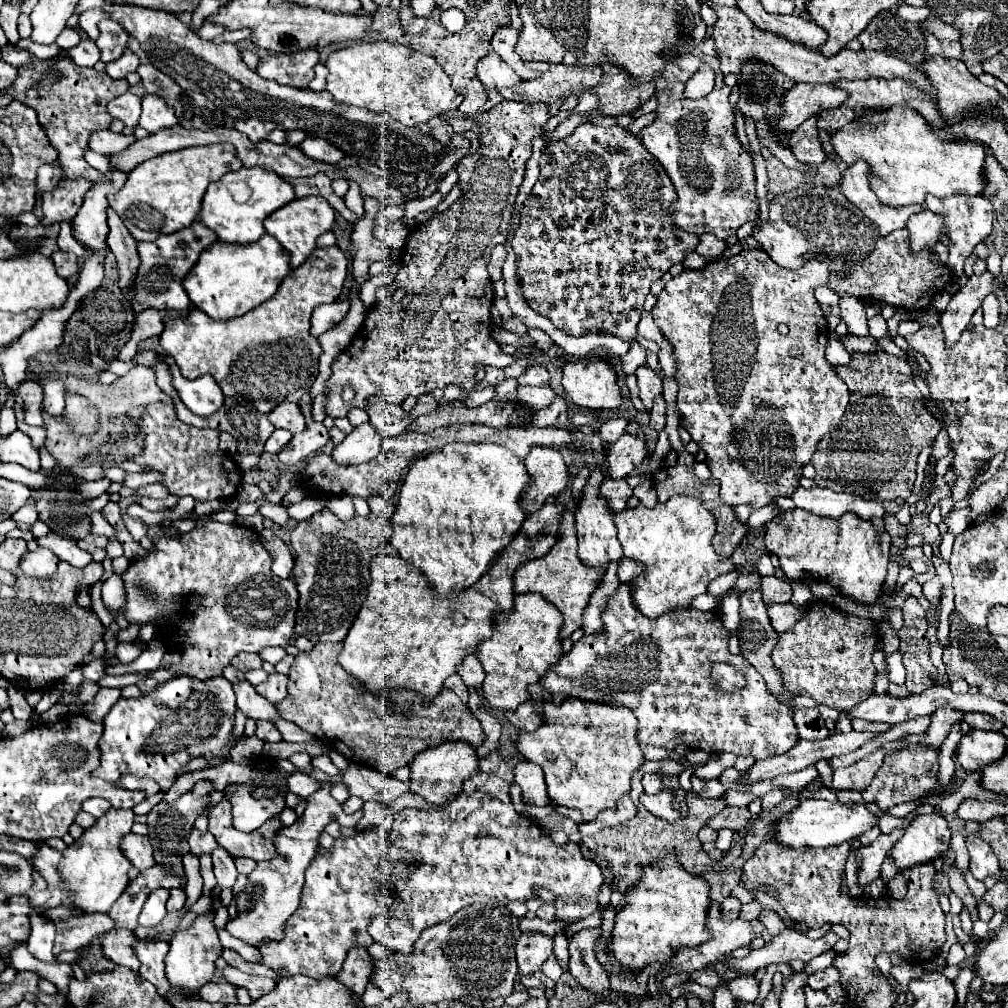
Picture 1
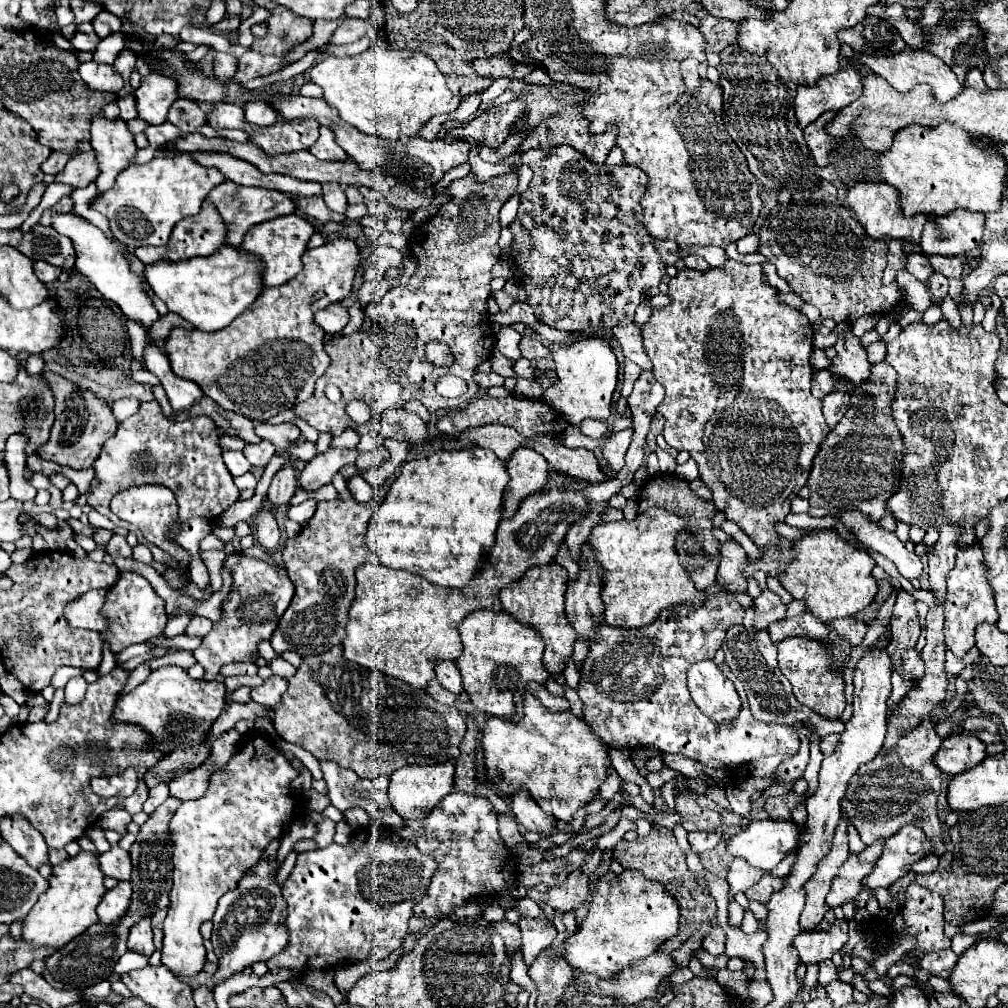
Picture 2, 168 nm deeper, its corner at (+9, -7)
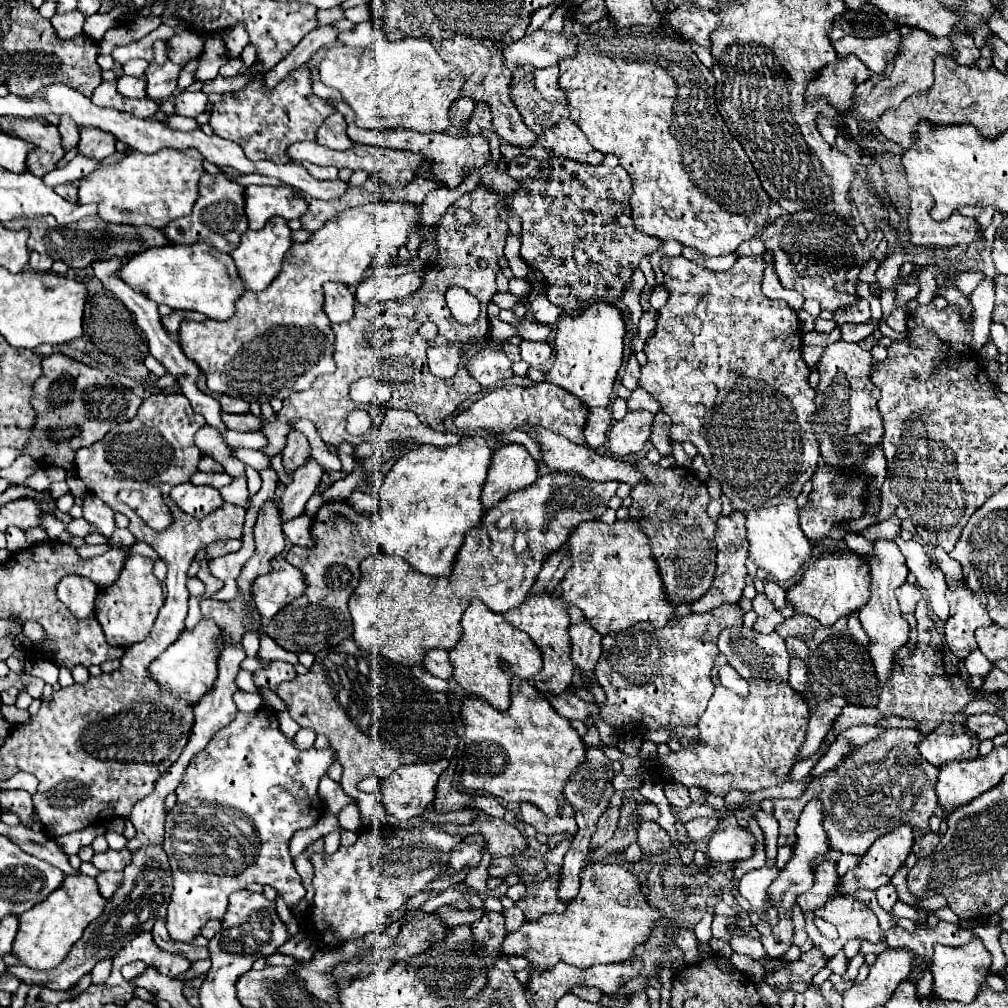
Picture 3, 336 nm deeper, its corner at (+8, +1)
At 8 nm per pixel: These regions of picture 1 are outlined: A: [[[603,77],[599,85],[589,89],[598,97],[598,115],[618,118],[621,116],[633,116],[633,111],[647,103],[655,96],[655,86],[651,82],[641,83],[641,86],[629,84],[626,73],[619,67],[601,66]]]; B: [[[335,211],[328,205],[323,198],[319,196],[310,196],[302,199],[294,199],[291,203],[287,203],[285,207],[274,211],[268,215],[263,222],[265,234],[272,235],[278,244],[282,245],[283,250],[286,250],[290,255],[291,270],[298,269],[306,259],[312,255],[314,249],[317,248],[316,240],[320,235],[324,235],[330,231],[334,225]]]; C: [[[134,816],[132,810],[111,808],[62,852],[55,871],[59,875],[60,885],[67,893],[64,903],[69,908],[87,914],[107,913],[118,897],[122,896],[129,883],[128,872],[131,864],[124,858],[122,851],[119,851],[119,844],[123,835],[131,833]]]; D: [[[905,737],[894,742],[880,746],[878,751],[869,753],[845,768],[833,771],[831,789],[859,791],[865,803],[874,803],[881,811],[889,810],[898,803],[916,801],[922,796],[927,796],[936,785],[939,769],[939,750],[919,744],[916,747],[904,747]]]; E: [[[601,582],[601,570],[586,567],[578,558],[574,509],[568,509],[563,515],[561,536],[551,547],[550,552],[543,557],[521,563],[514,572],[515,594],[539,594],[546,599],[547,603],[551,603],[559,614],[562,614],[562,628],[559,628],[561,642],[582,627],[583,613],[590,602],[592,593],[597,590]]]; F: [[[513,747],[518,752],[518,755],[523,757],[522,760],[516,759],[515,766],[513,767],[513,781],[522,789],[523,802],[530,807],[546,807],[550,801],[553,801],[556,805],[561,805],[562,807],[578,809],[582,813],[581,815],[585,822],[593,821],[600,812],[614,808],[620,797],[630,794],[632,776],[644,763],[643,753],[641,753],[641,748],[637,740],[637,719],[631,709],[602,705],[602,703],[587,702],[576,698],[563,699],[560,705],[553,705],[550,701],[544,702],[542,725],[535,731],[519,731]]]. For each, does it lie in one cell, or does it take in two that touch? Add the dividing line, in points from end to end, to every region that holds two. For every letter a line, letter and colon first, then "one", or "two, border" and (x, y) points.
A: one
B: one
C: one
D: two, border (905, 748), (888, 753), (873, 778), (861, 792)
E: one
F: two, border (522, 759), (534, 762), (541, 769), (542, 778), (546, 785), (547, 797), (550, 800)

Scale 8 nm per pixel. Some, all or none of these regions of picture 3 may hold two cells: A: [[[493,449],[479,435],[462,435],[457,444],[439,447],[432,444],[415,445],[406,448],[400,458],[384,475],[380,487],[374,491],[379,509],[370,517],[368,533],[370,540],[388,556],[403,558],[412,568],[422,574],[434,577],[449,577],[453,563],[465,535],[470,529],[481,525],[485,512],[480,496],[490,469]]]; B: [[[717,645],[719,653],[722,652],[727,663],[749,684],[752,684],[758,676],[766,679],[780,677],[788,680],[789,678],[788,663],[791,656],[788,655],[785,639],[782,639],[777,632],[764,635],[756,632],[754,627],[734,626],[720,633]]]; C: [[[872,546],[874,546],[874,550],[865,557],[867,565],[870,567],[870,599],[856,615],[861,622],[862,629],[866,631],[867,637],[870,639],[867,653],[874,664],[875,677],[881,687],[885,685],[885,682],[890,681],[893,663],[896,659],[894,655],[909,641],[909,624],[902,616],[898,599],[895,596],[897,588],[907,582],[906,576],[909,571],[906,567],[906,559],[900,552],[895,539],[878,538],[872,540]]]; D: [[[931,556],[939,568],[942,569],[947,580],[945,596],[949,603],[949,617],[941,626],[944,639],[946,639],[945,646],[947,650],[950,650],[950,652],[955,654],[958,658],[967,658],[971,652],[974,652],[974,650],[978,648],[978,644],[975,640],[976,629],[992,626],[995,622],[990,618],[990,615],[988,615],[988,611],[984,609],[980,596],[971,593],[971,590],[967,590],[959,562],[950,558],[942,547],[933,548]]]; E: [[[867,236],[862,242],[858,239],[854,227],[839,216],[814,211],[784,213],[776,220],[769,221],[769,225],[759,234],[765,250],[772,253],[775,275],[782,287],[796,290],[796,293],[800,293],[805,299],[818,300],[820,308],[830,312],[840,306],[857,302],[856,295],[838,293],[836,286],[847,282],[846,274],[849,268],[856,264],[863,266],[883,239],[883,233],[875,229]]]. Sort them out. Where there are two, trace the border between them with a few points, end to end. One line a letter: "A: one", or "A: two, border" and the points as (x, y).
A: one
B: one
C: one
D: one
E: one

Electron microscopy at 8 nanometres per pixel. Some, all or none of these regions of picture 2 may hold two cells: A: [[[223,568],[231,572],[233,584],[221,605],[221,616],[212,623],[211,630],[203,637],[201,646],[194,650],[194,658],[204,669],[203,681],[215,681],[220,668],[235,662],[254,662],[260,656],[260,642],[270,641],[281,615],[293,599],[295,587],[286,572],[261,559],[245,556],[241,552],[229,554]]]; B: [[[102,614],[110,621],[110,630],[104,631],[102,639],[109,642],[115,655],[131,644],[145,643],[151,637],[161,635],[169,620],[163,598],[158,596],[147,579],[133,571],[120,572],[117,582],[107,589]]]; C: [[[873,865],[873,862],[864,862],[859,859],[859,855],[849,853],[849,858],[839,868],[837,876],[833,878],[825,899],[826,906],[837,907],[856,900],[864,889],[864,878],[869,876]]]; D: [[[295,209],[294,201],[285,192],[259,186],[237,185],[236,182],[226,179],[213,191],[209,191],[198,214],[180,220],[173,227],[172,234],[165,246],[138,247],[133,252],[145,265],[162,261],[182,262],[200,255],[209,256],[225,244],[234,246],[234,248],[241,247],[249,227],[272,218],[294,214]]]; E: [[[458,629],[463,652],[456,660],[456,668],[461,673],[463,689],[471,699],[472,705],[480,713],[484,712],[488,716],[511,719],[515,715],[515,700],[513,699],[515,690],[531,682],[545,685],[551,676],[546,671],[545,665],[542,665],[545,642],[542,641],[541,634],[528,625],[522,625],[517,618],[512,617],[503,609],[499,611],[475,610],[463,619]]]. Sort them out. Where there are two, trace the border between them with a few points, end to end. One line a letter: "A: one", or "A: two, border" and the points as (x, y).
A: one
B: one
C: one
D: two, border (204, 201), (209, 202), (213, 206), (226, 227), (223, 237), (225, 243)
E: one

